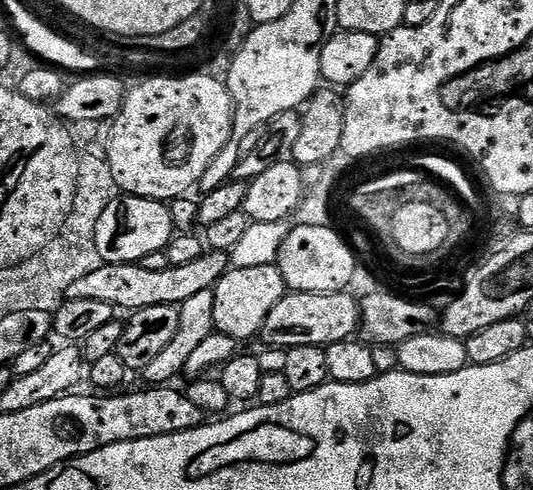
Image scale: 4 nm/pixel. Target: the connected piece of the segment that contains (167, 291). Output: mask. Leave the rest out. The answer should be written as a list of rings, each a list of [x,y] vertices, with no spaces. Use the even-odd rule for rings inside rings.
[[[209,251],[195,261],[187,261],[187,265],[162,270],[146,270],[139,263],[102,263],[99,269],[66,287],[63,295],[66,300],[107,301],[115,309],[126,307],[129,313],[151,305],[180,305],[187,297],[195,297],[195,293],[213,291],[230,267],[230,256],[219,251]]]

